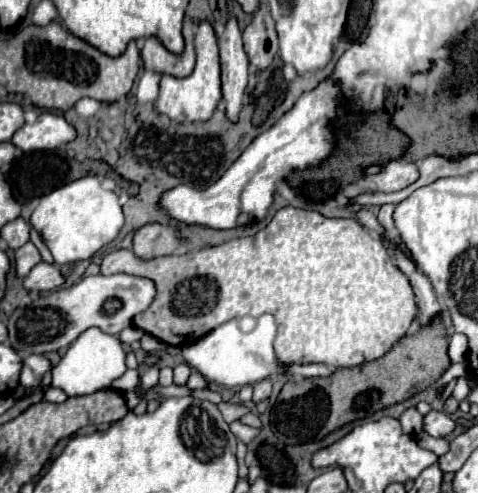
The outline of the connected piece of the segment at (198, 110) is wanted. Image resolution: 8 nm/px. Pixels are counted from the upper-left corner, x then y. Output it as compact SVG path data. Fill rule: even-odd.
M201 22L197 36L195 36L195 50L197 50L197 66L191 76L187 78L173 78L161 76L161 90L155 102L157 110L169 116L173 122L185 120L209 120L221 100L221 74L219 74L219 48L213 26L209 22Z

